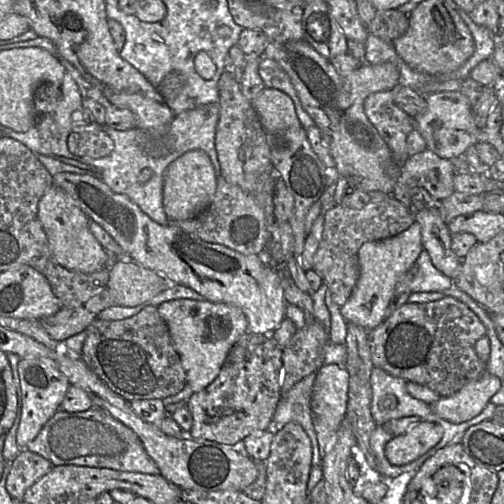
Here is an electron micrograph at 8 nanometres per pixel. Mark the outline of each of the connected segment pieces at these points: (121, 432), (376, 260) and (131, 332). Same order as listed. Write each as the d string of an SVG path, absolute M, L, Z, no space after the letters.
M97 407L82 412L67 412L60 408L25 449L46 458L54 466L71 464L124 472L159 474L158 466L145 451L137 434Z
M416 221L394 237L364 243L358 251L359 278L356 286L347 302L340 307L347 323L357 324L368 331L377 328L387 316L397 284L415 264L422 250L421 228Z
M145 306L139 313L122 320L97 318L86 332L80 358L126 401L164 399L179 393L186 385L180 356L157 307Z

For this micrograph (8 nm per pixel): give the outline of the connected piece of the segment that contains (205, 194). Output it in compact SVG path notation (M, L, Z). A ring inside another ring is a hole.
M190 150L170 163L163 174L163 206L170 223L195 217L212 201L217 187L217 175L201 150Z

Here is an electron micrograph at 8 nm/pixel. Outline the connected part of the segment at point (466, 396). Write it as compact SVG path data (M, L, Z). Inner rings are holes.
M485 372L452 396L441 397L431 405L439 417L460 424L479 415L501 387L500 379Z

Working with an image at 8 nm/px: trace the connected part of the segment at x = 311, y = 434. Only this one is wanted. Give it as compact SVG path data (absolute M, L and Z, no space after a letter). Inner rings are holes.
M316 373L298 381L283 394L273 413L271 429L278 430L289 422L297 423L309 438L312 466L322 466L322 460L310 411L310 397Z

